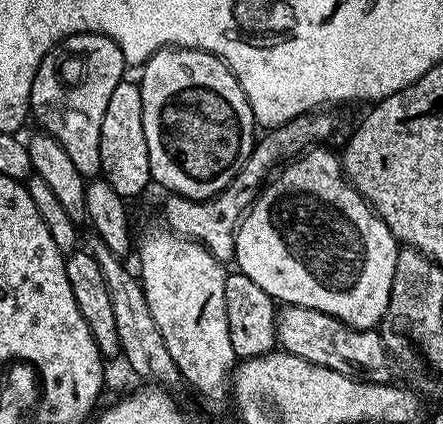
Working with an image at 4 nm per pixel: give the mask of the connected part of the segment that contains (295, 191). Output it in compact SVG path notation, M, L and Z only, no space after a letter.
M315 146L294 157L290 162L284 163L260 188L258 198L243 213L243 219L239 221L239 228L235 231L234 263L237 265L238 271L253 278L253 282L257 282L257 286L261 286L261 290L265 290L265 294L269 294L272 300L280 305L296 304L313 310L321 310L325 314L345 322L351 328L374 329L376 326L382 325L383 315L389 306L389 290L393 286L393 266L397 262L400 245L397 243L395 235L389 230L389 226L385 226L383 219L367 203L367 199L351 185L350 180L343 173L342 159L336 153L334 156L325 149L326 147L323 146Z

